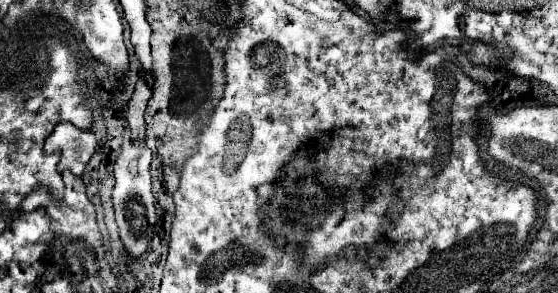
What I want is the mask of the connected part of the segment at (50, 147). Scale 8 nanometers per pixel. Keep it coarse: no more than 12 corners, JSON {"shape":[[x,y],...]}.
{"shape":[[61,122],[45,140],[45,154],[58,152],[57,170],[85,172],[95,134]]}

